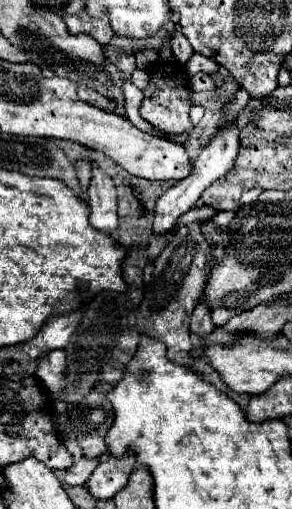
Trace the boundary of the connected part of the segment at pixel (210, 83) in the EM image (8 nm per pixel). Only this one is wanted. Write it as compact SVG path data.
M203 72L189 77L189 87L195 92L204 92L214 89L214 80Z

